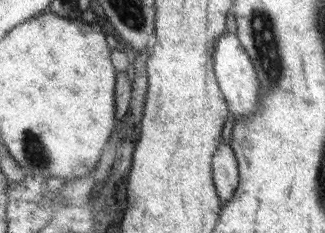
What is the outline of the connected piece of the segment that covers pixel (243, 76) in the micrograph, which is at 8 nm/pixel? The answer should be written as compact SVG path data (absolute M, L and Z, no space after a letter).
M226 32L215 42L214 69L220 91L223 93L232 117L240 120L240 117L256 114L259 107L259 79L248 52L236 34Z

